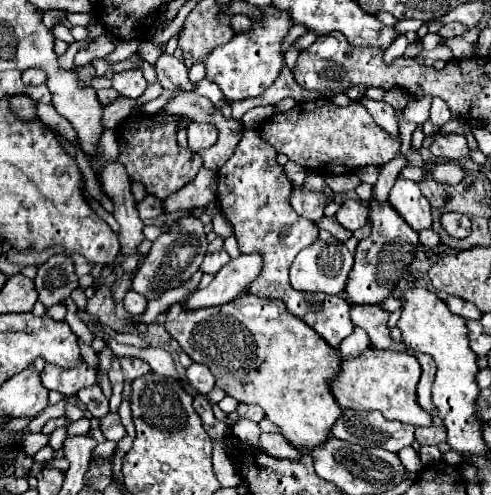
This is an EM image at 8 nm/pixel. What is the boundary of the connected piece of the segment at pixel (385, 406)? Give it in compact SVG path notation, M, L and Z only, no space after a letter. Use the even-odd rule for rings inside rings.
M366 348L356 358L342 358L342 372L328 380L328 388L340 408L352 410L380 410L386 420L400 420L412 426L430 426L432 416L416 402L416 384L420 378L420 364L414 354L396 350Z

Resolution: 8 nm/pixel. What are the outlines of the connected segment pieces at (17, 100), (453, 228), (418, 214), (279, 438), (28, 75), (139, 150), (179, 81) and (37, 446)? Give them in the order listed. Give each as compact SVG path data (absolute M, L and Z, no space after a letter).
M12 96L10 100L12 112L20 116L20 120L34 120L36 118L36 102L28 96Z
M446 212L442 220L442 228L448 232L448 236L452 238L466 238L470 232L470 220L464 214L456 214L456 212Z
M398 178L396 184L392 186L388 200L414 230L422 230L422 228L432 226L430 204L424 198L424 194L420 192L420 186L416 182Z
M262 434L260 436L260 450L274 458L286 458L286 460L300 460L302 454L298 448L292 448L288 440L284 440L282 434Z
M38 68L24 70L22 72L22 82L24 84L46 84L46 72L40 72Z
M146 118L144 120L124 120L118 128L118 144L120 144L120 156L118 162L124 164L130 180L142 182L146 192L154 198L168 198L170 194L178 192L182 186L186 186L198 170L202 168L202 158L198 152L182 150L176 144L176 132L182 128L182 122L176 124L152 124Z
M166 52L156 62L156 74L158 74L158 82L162 84L164 90L182 88L184 92L194 92L194 88L196 88L196 84L192 84L188 78L188 68L184 66L184 62Z
M31 433L25 437L23 444L26 444L22 451L23 453L33 458L34 455L49 443L49 437L42 433Z

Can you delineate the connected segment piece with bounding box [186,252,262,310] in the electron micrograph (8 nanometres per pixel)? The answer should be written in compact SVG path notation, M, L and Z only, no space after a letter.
M260 252L240 254L236 260L230 260L228 264L224 264L224 268L220 268L210 286L198 288L194 294L190 294L186 308L196 310L230 302L232 298L240 296L250 282L256 280L260 270L262 270Z

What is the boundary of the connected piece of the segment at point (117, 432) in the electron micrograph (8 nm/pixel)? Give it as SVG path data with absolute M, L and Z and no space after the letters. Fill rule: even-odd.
M108 414L108 416L100 418L100 430L106 436L106 440L112 440L112 442L120 442L126 436L126 430L124 430L118 414Z

